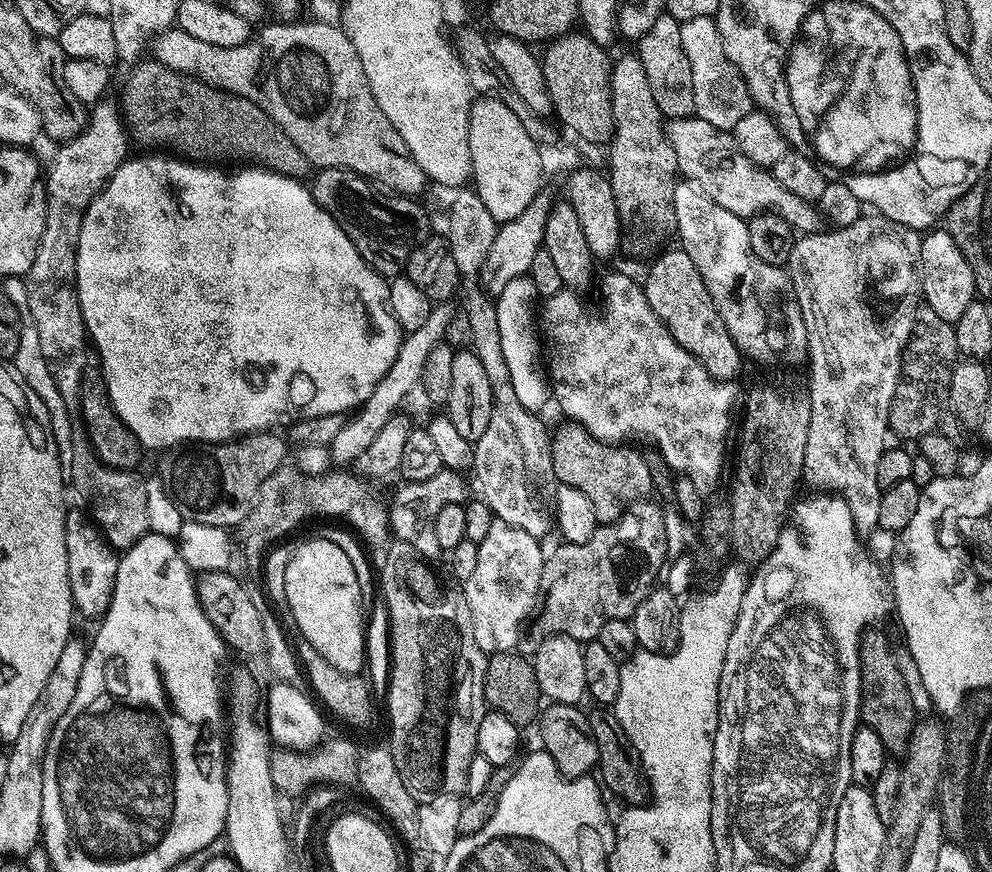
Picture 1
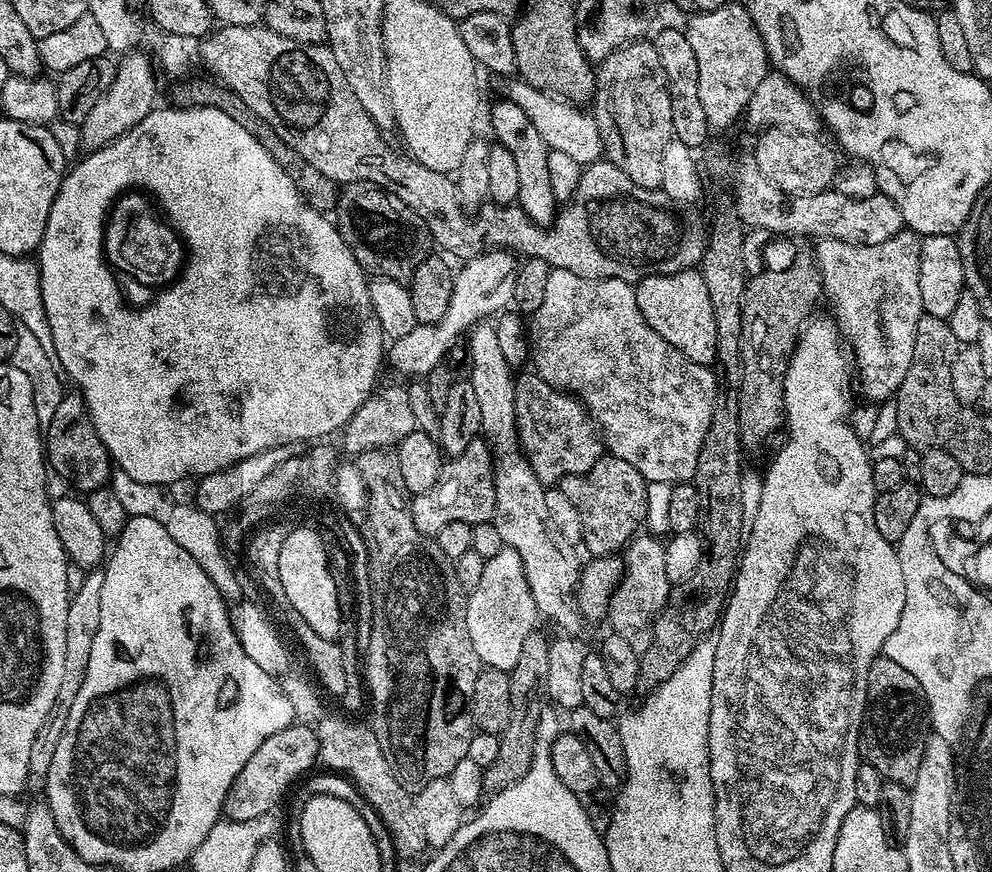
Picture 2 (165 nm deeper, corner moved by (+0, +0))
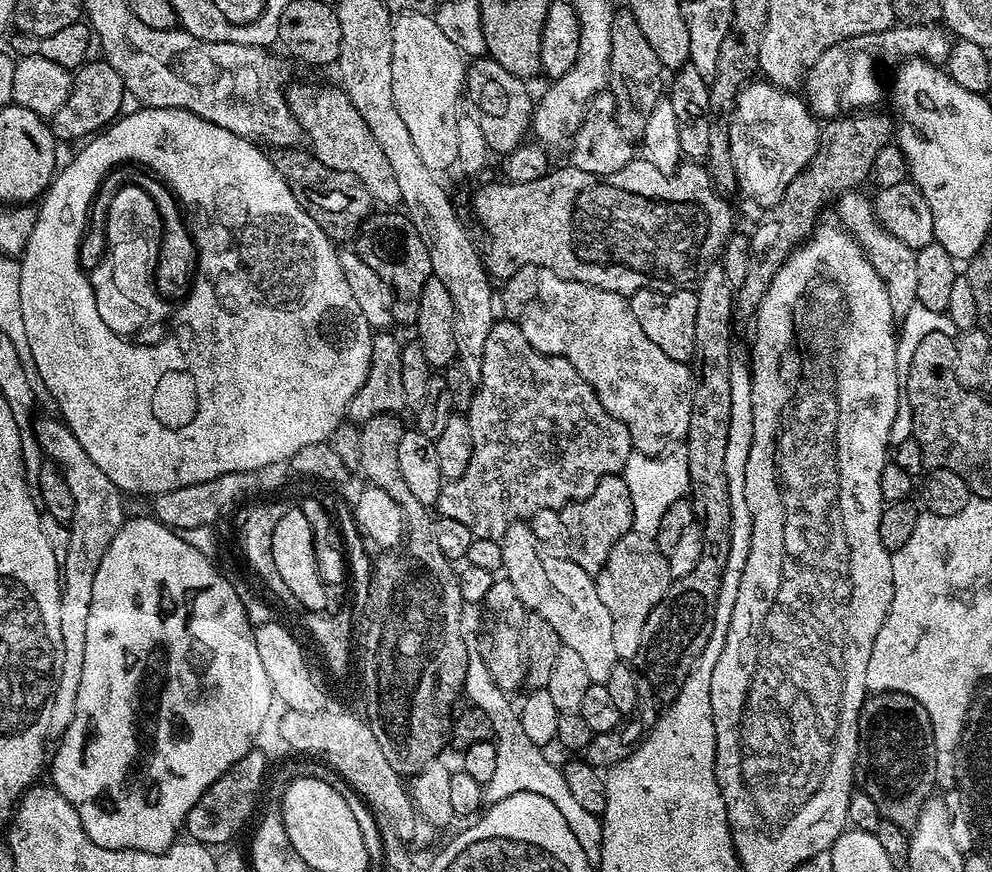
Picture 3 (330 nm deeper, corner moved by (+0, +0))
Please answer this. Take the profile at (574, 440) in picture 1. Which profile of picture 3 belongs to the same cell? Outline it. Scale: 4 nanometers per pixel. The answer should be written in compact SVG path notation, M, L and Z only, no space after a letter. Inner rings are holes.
M623 475L602 478L591 494L581 500L571 500L565 508L559 509L559 513L568 540L567 555L592 577L602 570L618 540L633 530L634 505Z

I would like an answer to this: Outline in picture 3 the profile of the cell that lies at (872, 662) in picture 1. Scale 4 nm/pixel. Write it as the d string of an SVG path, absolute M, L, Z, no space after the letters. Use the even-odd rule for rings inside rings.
M873 692L858 718L858 746L854 753L854 780L859 791L874 798L883 819L911 829L922 806L933 795L932 775L938 753L932 737L930 714L910 694Z

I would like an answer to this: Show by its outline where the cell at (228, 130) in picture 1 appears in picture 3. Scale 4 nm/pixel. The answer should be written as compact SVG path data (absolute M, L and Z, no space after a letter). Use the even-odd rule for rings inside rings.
M297 147L285 148L275 157L276 169L282 174L282 178L290 186L294 198L302 207L308 209L310 218L322 226L322 230L333 242L340 240L351 241L363 226L364 221L374 211L372 195L366 190L366 186L354 174L346 174L338 170L330 170L311 151L300 152Z

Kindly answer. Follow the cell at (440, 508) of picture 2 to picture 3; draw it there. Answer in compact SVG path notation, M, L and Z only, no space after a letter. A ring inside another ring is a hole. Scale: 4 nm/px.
M500 318L493 323L490 334L486 337L486 350L482 350L482 370L475 388L476 393L473 394L472 401L469 402L468 409L466 409L466 415L470 422L470 434L474 438L470 466L466 466L466 474L462 474L462 478L444 483L438 494L438 502L434 506L439 515L455 518L457 522L462 522L462 526L466 526L466 530L470 530L470 534L474 538L503 541L506 530L510 530L512 524L527 521L538 510L559 510L565 508L571 500L586 498L586 494L591 494L594 486L598 486L598 482L602 478L621 475L627 459L634 451L630 430L626 430L623 422L614 418L604 409L602 402L598 402L598 394L586 382L586 378L582 378L582 374L578 374L578 370L574 370L574 366L570 366L570 362L566 358L547 356L534 350L534 346L530 346L530 342L526 342L526 334L522 334L519 323L515 320Z

